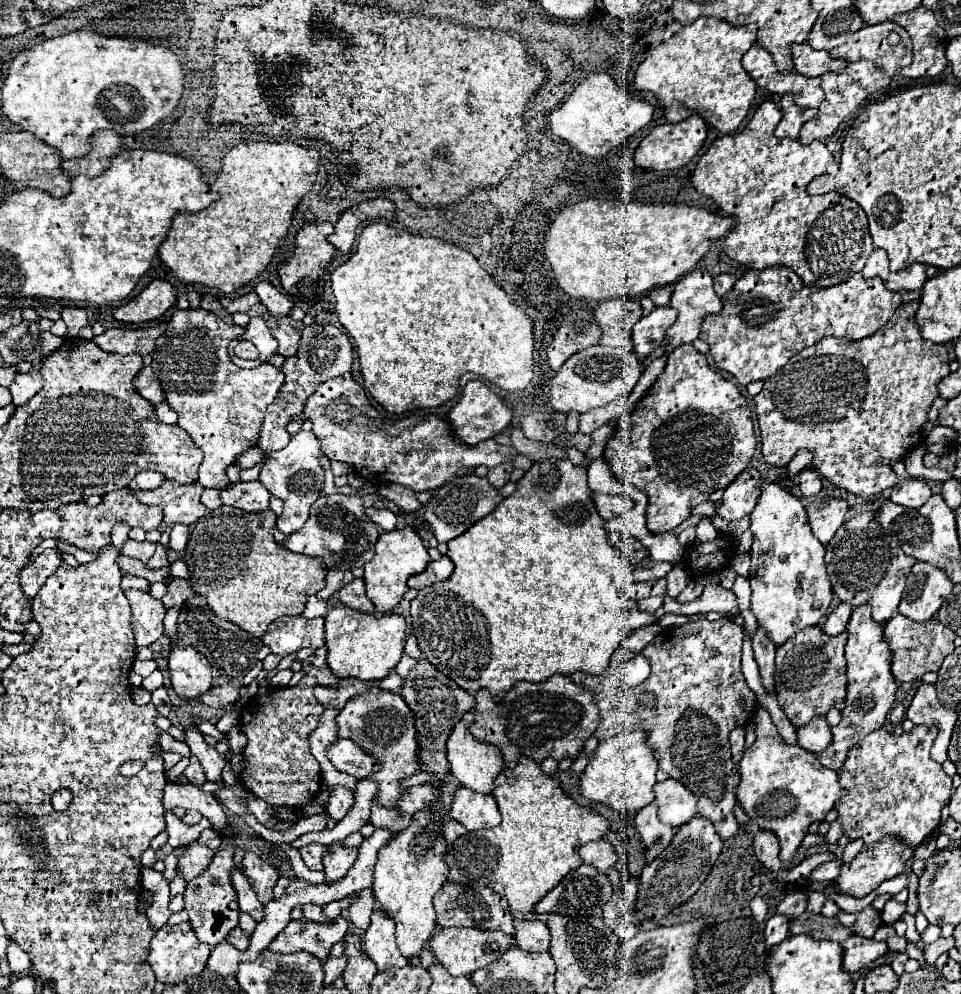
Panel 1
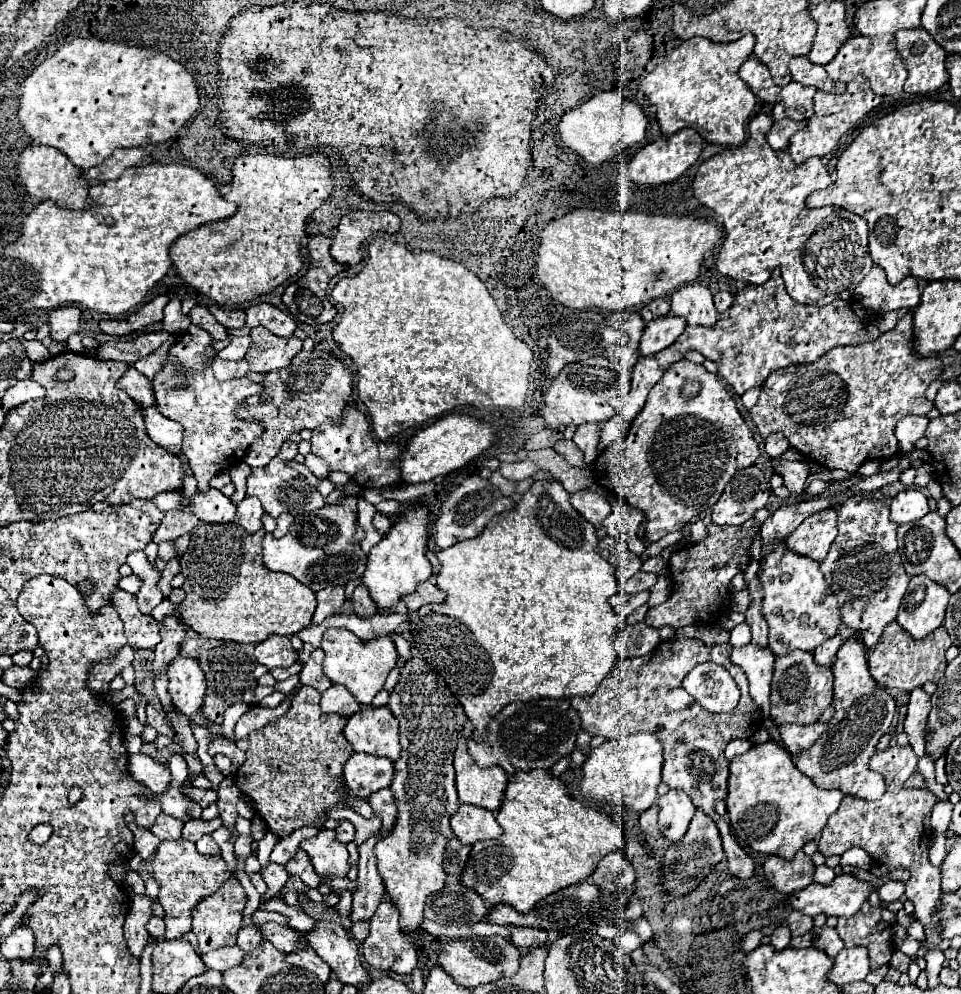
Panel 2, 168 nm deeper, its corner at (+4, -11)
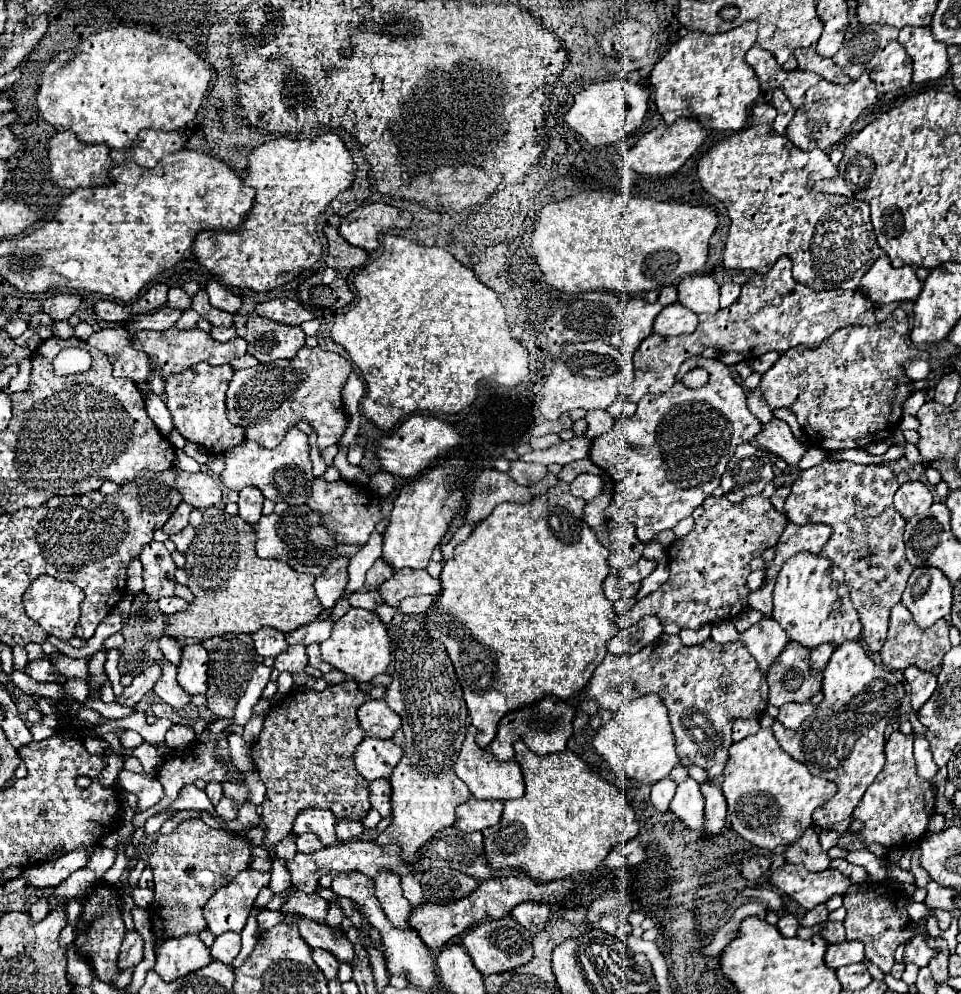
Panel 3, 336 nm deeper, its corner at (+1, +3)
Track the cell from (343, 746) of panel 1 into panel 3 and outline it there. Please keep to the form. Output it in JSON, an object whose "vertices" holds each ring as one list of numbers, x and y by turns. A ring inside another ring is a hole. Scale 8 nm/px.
{"vertices":[[365,738,355,750,357,772,361,772,361,776,367,782,389,778,393,768,399,764,401,756,403,756,403,750,393,740]]}

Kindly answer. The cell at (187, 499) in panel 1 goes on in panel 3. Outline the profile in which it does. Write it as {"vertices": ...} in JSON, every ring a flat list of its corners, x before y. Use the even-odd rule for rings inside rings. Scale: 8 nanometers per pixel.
{"vertices":[[181,504,181,508,177,508,175,510,175,514,169,518,169,522,163,526,163,532,167,534,167,536,171,536,171,534,175,534,175,532,181,532,187,524,189,524,189,512,193,510,193,506,189,506,189,504]]}

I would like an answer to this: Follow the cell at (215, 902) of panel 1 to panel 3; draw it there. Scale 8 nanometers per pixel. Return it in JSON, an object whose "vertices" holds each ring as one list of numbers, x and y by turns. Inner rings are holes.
{"vertices":[[243,870,233,882,217,890,205,904,205,920,209,930,219,936,223,932,241,932,259,890,269,882,269,872]]}

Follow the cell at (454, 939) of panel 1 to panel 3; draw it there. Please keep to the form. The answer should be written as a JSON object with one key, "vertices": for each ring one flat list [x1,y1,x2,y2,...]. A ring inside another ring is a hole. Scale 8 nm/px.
{"vertices":[[501,918,501,920,487,920,477,924,475,928,471,928,465,938,463,938,463,946,467,948,467,952,473,958,475,968,483,974,501,974,501,972,509,972,517,966,523,966,527,962,533,960,533,944,531,944,531,934,529,930,525,930,515,918]]}

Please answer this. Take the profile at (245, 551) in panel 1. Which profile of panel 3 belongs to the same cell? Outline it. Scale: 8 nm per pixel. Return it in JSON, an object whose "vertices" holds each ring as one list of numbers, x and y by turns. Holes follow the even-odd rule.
{"vertices":[[207,508,203,512,203,522,197,526,197,534,193,544,187,552,185,572,189,576,189,590,195,594,195,600,189,604,189,610,173,614,167,618,167,634,179,642,179,646,199,644,213,636,227,636,227,634,253,634,263,626,271,626,289,634,299,626,311,624,321,612,321,602,313,590,313,576,299,574,291,570,285,562,273,562,257,558,253,550,253,530,251,526,241,520,239,516,229,516,221,508]]}

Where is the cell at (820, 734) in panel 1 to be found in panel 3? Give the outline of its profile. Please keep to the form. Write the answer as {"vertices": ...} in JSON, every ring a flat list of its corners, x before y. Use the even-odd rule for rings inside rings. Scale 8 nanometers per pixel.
{"vertices":[[805,702,805,704,785,704,779,708,779,714,777,714,777,720,785,726,785,728,799,728,801,722,815,710,815,706,811,702]]}

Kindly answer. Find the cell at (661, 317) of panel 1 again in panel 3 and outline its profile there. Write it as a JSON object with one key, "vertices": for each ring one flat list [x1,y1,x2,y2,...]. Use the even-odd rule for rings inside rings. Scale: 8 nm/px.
{"vertices":[[675,302,671,306,665,306,661,314,655,320,653,332,659,336,679,336,679,334,691,334,699,324,699,318,695,312,685,308,683,304]]}

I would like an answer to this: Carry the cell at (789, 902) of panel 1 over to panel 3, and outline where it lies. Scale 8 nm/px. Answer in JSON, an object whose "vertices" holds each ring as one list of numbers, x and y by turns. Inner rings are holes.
{"vertices":[[821,904,821,906,817,906,817,908,813,908,811,912,805,914,803,926,815,926,815,924,821,924,821,922,827,920,827,916,829,916,829,910,827,910,825,904]]}

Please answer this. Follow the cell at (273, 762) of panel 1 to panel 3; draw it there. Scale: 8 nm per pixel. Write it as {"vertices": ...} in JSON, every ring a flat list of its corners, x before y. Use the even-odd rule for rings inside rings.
{"vertices":[[347,678,323,692,291,692,283,702,277,702,269,710,265,728,251,752,261,782,267,786,263,802,263,822,267,824,267,830,263,832,255,826,247,832,253,846,275,846,279,840,289,836,293,820,303,808,331,810,337,820,365,818,371,808,369,782,363,782,353,760,355,748,365,738,365,730,357,720,357,710,365,700,367,698,359,690,357,682]]}

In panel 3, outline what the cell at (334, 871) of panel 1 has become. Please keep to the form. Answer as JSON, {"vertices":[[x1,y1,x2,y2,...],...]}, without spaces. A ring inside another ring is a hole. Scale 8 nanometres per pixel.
{"vertices":[[305,808,305,810,301,810,301,814,297,814,293,832,297,836,305,834,305,832,313,832,319,836,319,840,325,846,333,846,337,842,337,836,333,834,335,824,337,822,333,822,333,812,321,810,321,808]]}

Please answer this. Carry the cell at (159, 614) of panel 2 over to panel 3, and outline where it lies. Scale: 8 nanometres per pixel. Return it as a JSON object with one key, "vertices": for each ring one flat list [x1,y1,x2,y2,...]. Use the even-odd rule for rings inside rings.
{"vertices":[[173,596,173,598,161,598,161,600,157,600,157,604,159,604,159,610,165,614,165,616,171,616,171,614,175,614,175,612,183,612,183,610,187,610,187,602,185,600,181,600,181,598,177,598,177,596]]}

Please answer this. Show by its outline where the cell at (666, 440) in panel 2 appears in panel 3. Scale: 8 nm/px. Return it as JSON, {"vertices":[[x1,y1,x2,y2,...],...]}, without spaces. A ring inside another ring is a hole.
{"vertices":[[703,356,683,362,679,370,679,382,675,382,673,390,665,394,647,394,639,402,633,416,617,420,609,432,593,438,589,458,593,464,603,468,615,482,615,494,611,504,605,508,605,516,617,522,621,522,622,518,622,524,635,524,637,538,641,542,649,542,657,532,671,530,677,522,691,516,691,512,701,506,701,502,711,496,711,492,719,486,721,474,725,472,733,450,743,442,751,442,761,430,761,422,757,416,751,414,745,398,745,390,733,380,731,372,723,362],[693,368,705,368,709,372,709,382,697,390,691,390,681,382,681,376,691,372]]}

